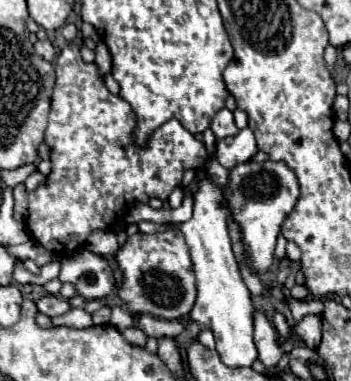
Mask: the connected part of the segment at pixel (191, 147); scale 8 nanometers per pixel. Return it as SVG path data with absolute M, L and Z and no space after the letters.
M67 44L61 50L59 58L55 60L55 72L57 82L53 88L49 126L45 130L45 142L51 148L53 172L47 176L45 184L41 184L35 192L29 194L27 228L33 240L37 240L37 244L63 258L67 254L75 254L75 250L81 250L93 230L107 230L117 220L121 220L125 214L125 206L131 206L133 202L149 202L149 198L155 196L167 200L173 188L179 186L185 168L189 170L205 166L207 150L205 144L195 140L193 134L189 134L181 126L179 120L169 120L159 126L149 138L147 148L135 146L131 142L131 132L135 128L135 112L123 98L113 96L105 88L103 80L97 74L97 66L83 62L77 44Z

